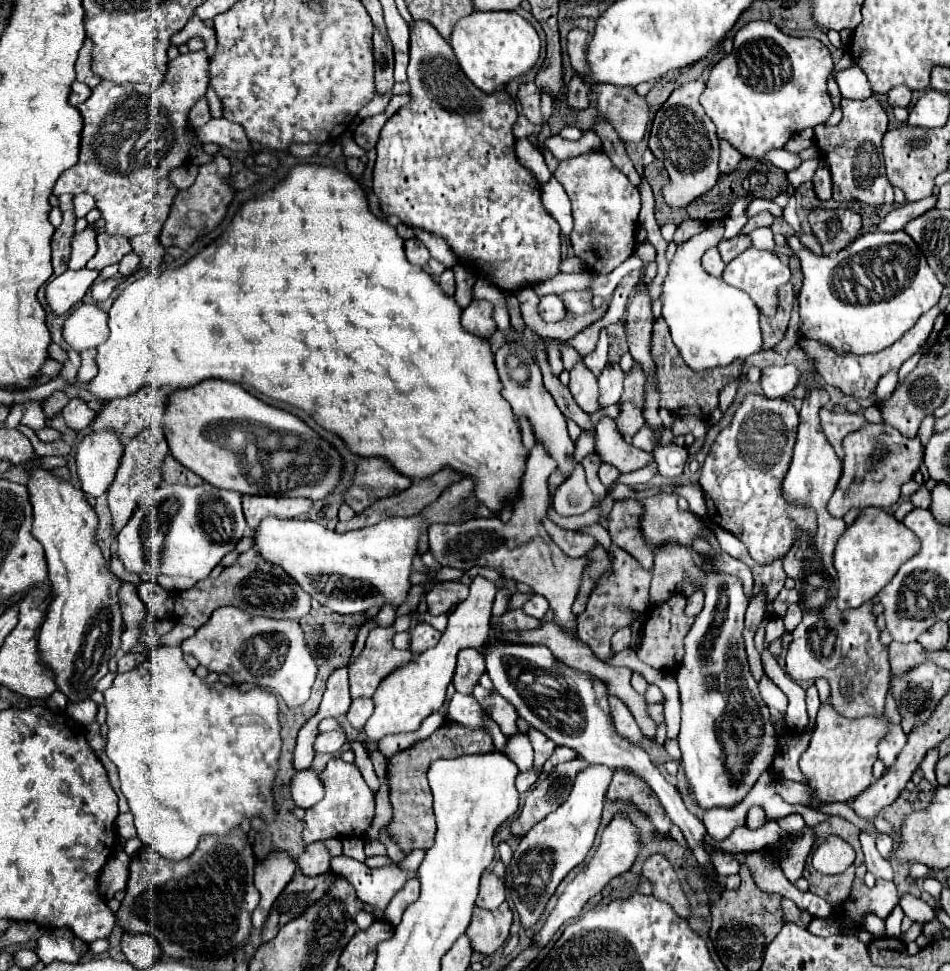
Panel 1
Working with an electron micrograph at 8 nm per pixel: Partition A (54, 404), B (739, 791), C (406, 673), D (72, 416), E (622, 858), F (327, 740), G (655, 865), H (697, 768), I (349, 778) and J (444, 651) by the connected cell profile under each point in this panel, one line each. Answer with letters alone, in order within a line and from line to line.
A
B H
C J
D
E
F
G
I

